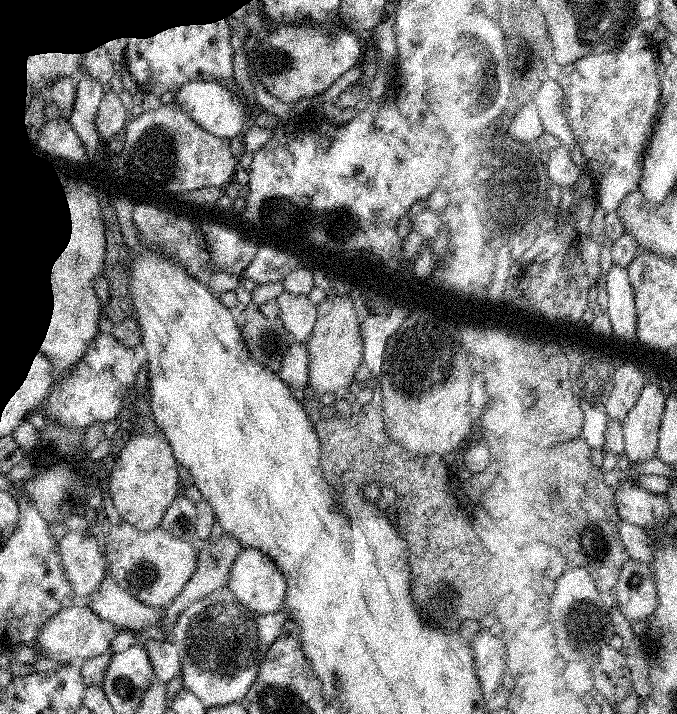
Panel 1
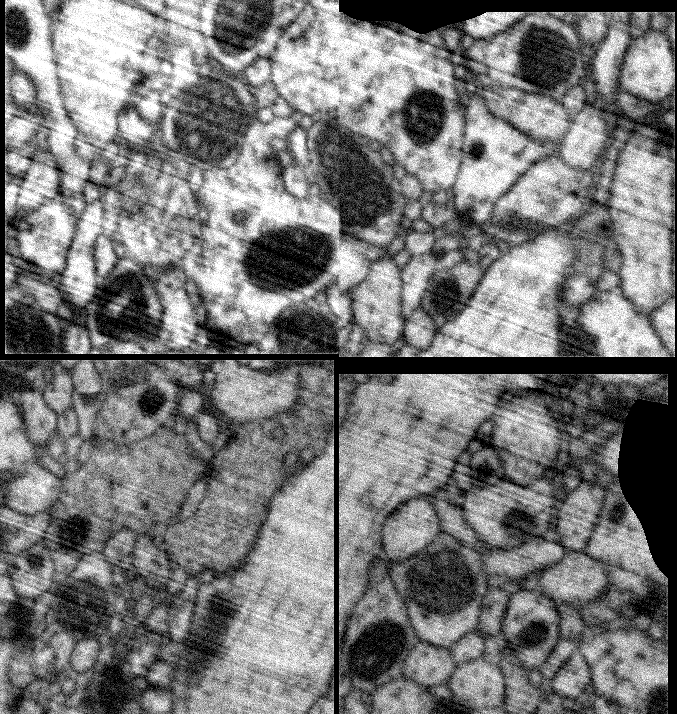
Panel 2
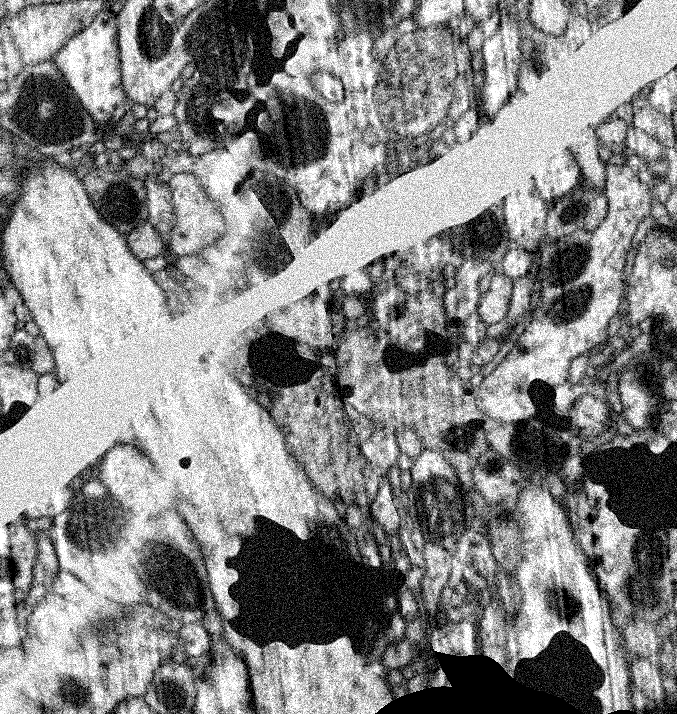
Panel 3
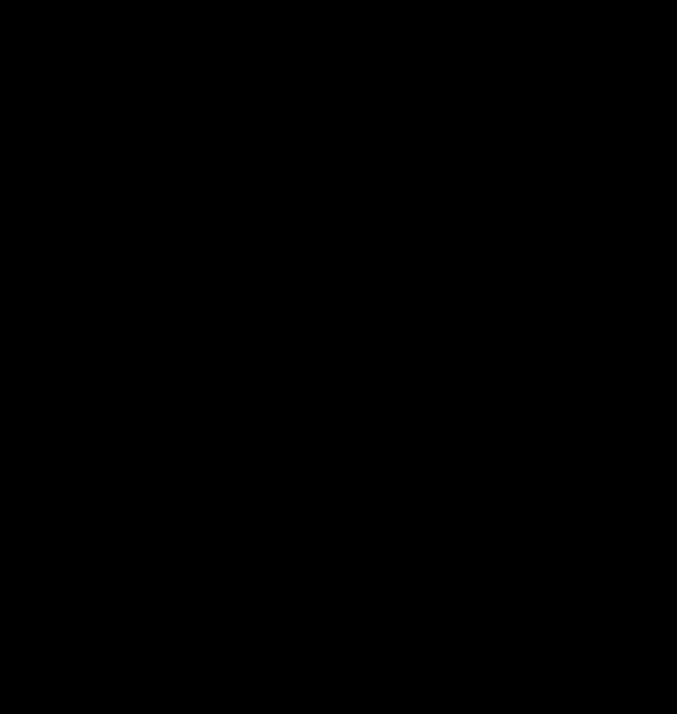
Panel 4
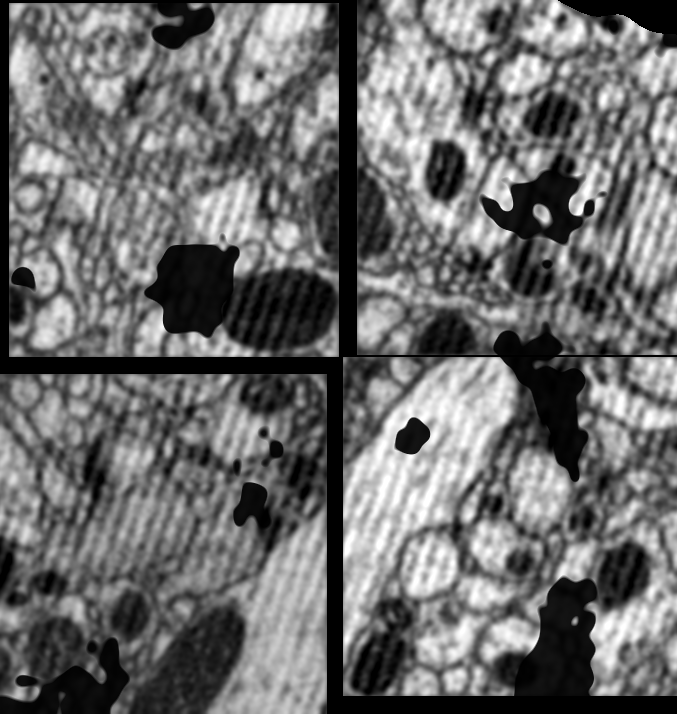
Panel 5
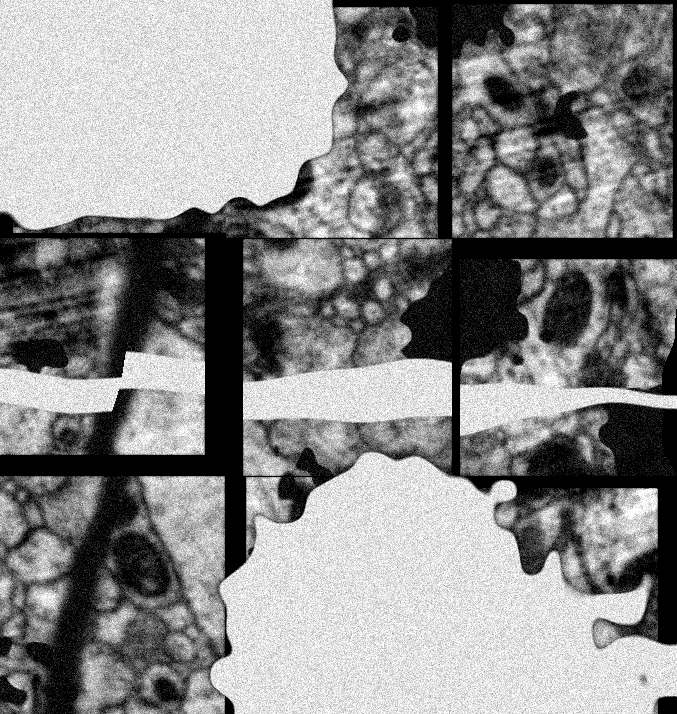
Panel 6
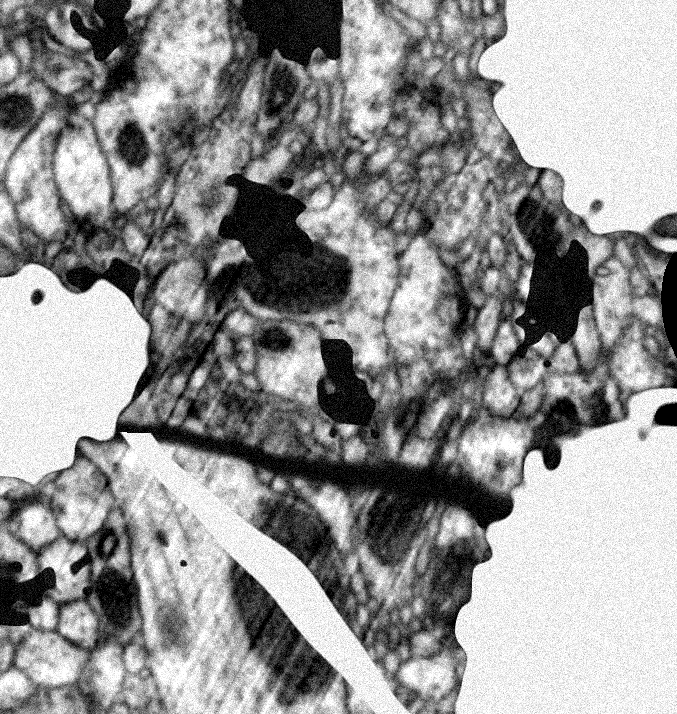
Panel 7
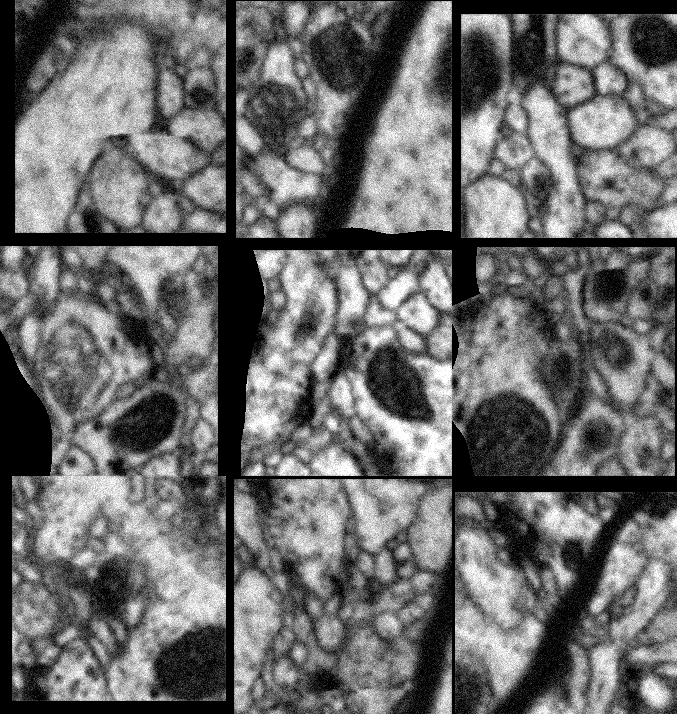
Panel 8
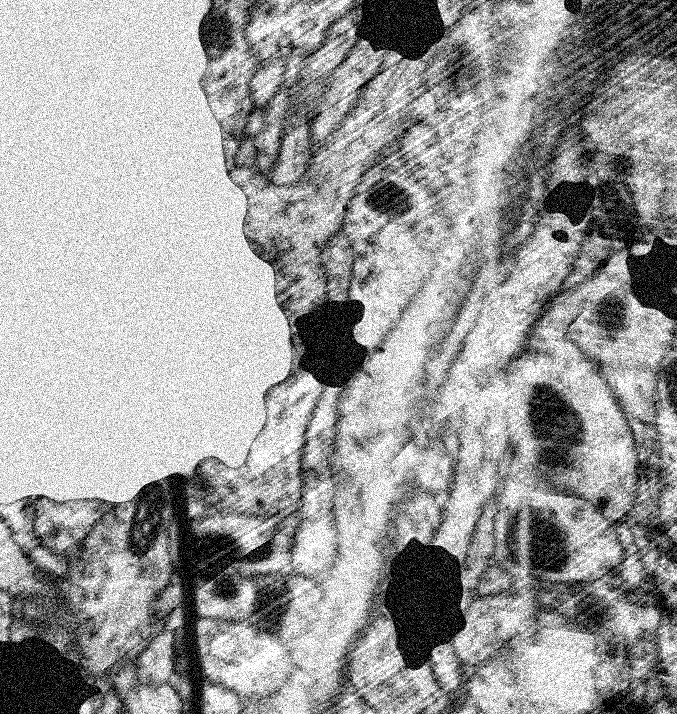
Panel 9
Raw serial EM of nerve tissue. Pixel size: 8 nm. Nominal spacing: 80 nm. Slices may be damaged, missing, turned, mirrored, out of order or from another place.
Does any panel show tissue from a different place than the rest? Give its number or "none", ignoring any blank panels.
9

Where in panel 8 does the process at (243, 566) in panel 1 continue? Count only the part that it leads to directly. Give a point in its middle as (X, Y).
(117, 183)

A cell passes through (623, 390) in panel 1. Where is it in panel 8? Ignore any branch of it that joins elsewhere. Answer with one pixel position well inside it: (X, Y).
(446, 341)

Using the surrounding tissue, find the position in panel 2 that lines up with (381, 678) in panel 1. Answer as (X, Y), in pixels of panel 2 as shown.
(288, 634)

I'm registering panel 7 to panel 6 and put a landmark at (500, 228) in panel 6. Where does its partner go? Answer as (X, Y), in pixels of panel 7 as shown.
(512, 366)

